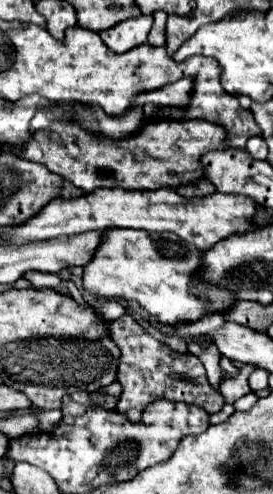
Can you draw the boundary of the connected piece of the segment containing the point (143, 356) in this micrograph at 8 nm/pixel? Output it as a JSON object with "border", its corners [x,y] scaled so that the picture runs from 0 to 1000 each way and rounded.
{"border":[[[473,636],[465,652],[458,640],[392,652],[392,668],[443,713],[429,749],[429,773],[451,781],[429,814],[429,834],[443,842],[458,842],[473,854],[502,854],[516,850],[531,826],[568,810],[678,814],[780,838],[780,781],[766,777],[751,745],[722,721],[700,713],[626,709],[604,692],[582,692],[546,672],[531,672],[524,660]]]}

